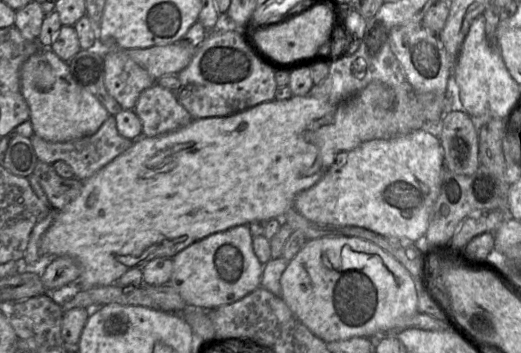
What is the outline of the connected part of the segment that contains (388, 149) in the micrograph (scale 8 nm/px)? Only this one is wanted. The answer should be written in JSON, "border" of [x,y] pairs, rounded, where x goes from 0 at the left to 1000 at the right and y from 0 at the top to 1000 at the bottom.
{"border":[[[810,360],[749,394],[699,399],[674,425],[653,431],[622,496],[603,524],[570,547],[562,569],[562,586],[585,618],[614,637],[689,640],[737,669],[764,671],[783,677],[795,688],[808,688],[821,643],[827,589],[845,541],[848,456],[850,431],[843,391],[825,374],[823,360]]]}

